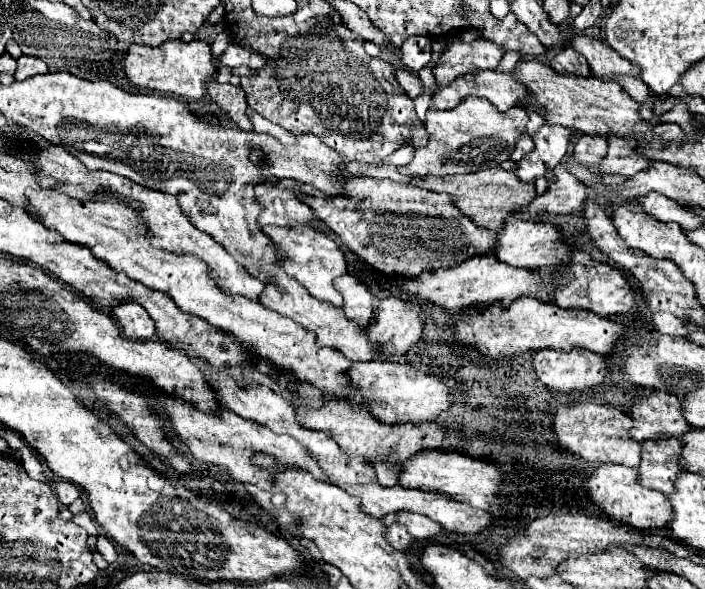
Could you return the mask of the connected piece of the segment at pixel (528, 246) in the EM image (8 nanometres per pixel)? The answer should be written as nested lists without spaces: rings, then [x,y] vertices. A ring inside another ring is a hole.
[[[509,216],[503,222],[501,232],[497,234],[495,248],[491,252],[499,262],[505,262],[509,266],[519,268],[543,268],[543,266],[557,266],[569,260],[569,242],[563,242],[559,236],[557,226],[545,220],[531,220],[531,218],[513,218]]]

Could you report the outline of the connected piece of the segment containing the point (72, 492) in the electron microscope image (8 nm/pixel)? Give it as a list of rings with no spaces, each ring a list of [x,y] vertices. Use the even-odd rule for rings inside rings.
[[[61,480],[59,484],[57,484],[57,498],[59,498],[59,502],[63,504],[63,506],[69,506],[73,500],[77,500],[79,498],[79,488],[73,484],[73,482],[67,482],[67,480]]]

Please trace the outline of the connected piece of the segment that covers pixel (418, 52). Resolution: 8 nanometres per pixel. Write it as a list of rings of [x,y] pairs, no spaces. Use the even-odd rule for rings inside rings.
[[[407,38],[397,48],[395,60],[401,62],[407,70],[419,72],[431,60],[431,42],[429,42],[429,38]]]

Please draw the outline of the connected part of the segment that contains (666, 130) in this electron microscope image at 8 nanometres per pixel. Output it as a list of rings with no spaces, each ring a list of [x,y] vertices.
[[[659,124],[657,128],[655,128],[655,132],[661,136],[661,138],[665,138],[665,140],[683,140],[685,138],[685,134],[681,132],[681,128],[677,126],[677,124]]]

